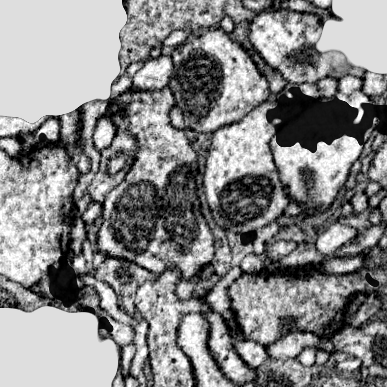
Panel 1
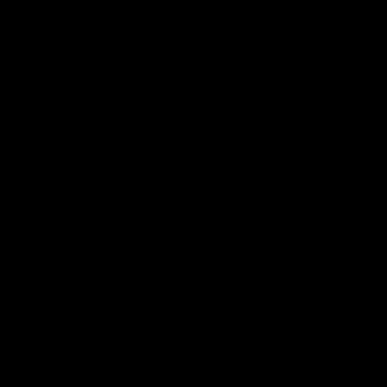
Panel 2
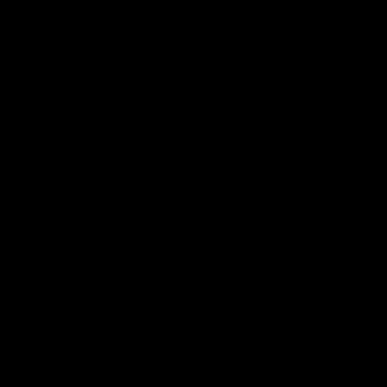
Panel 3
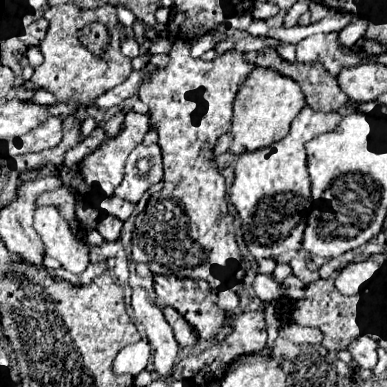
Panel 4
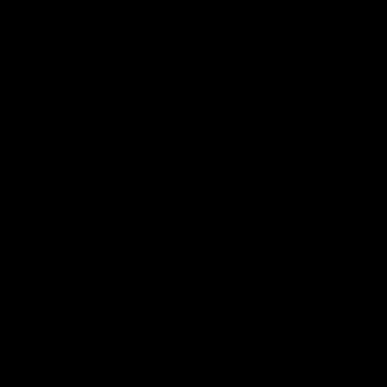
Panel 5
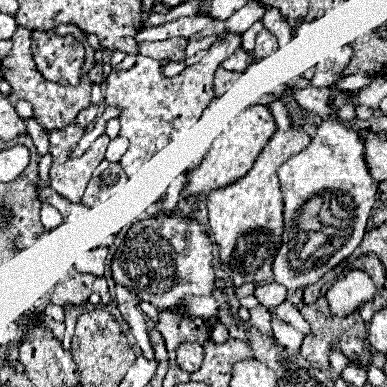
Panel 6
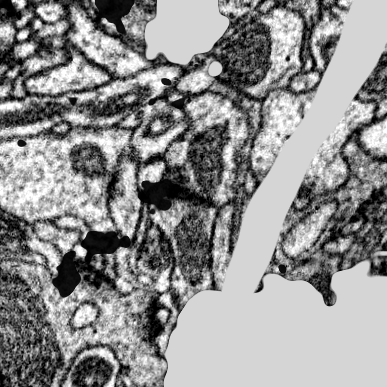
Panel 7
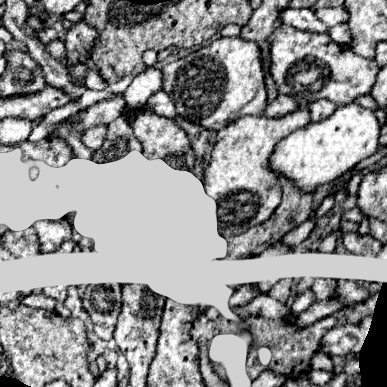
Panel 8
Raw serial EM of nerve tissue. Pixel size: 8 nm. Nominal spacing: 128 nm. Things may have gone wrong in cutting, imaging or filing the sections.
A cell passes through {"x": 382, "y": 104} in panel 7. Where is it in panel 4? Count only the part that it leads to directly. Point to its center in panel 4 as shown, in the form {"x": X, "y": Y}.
{"x": 364, "y": 83}

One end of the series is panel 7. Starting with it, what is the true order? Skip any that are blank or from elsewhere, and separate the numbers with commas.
7, 8, 1, 4, 6

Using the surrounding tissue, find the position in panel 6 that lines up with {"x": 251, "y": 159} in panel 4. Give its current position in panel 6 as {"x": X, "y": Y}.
{"x": 233, "y": 182}

